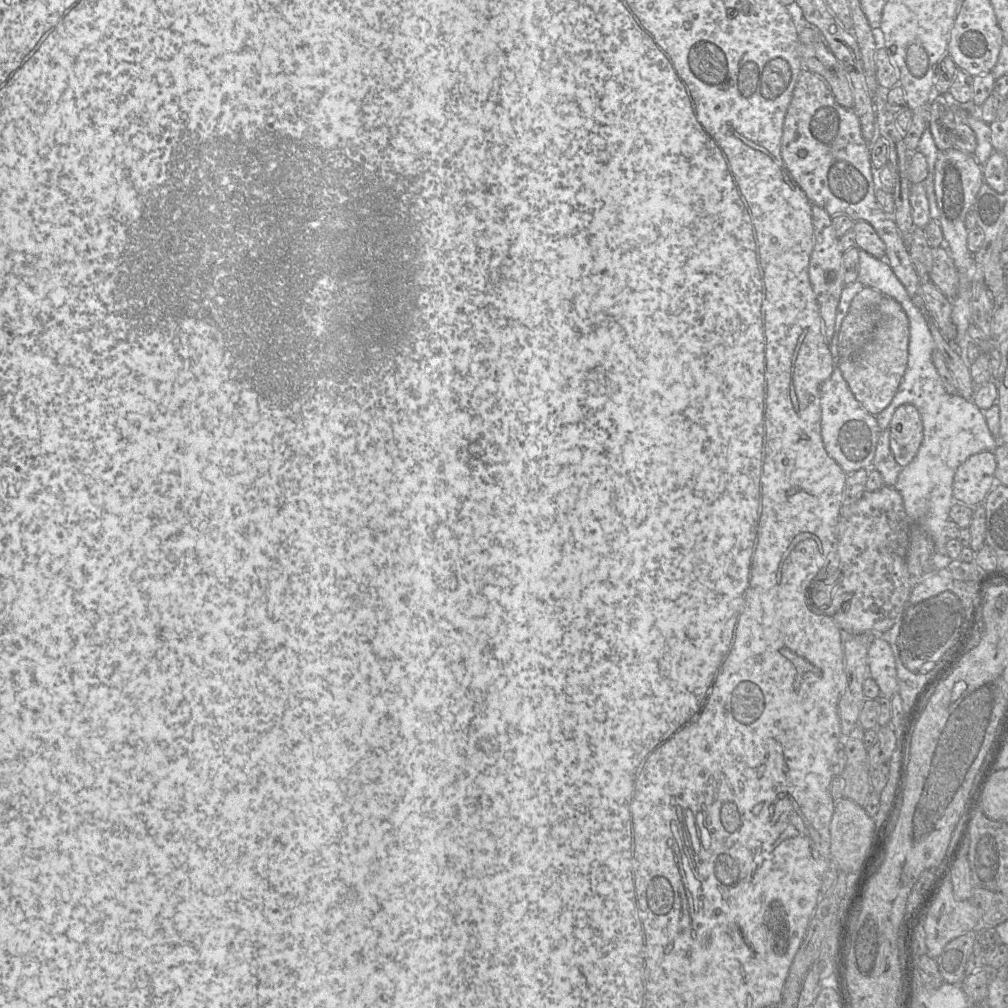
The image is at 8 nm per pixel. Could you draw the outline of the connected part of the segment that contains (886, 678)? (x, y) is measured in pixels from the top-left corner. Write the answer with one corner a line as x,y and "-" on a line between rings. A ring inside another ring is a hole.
875,635
868,650
869,677
878,685
882,696
891,699
899,694
896,662
884,635

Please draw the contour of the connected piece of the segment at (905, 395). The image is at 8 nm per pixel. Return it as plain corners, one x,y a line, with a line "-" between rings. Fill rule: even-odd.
864,250
859,251
859,262
858,281
865,287
878,290
884,296
896,300
902,306
909,320
910,336
907,367
891,403
876,415
876,421
880,430
886,430
889,429
892,416
900,405
912,404
917,408
923,423
923,440
915,458
907,466
902,468
894,487
900,492
903,498
904,509
910,519
911,528
914,525
922,529
933,541
935,552
945,555
945,546
948,540
945,533
945,525
949,519
949,510
954,503
952,485
955,472
971,455
982,451
994,451
999,441
991,434
984,416
984,411
980,410
972,400
966,400
959,394
951,395
945,390
932,361
932,352
936,349
936,346
928,326
927,317
912,302
905,287
899,281
890,265
885,259
875,258

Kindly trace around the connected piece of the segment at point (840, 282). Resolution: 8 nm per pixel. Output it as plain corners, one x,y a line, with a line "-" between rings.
816,204
811,205
811,212
814,227
814,246
810,256
808,273
821,316
823,333
830,348
830,342
835,329
837,306
845,287
842,261
843,251
840,247
840,238
836,236
833,229
832,217
822,207

